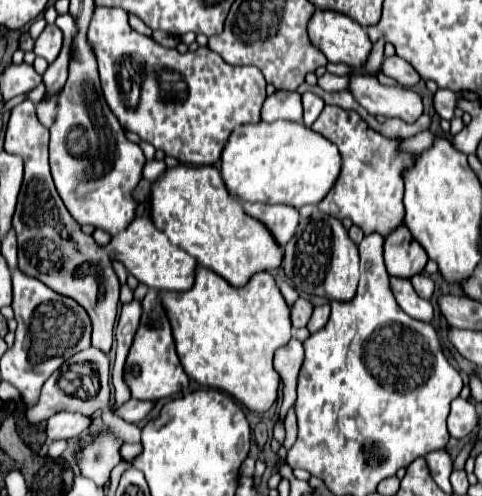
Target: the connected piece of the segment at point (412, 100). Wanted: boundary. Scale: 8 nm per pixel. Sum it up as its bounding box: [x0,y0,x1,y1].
[349,75,423,123]

